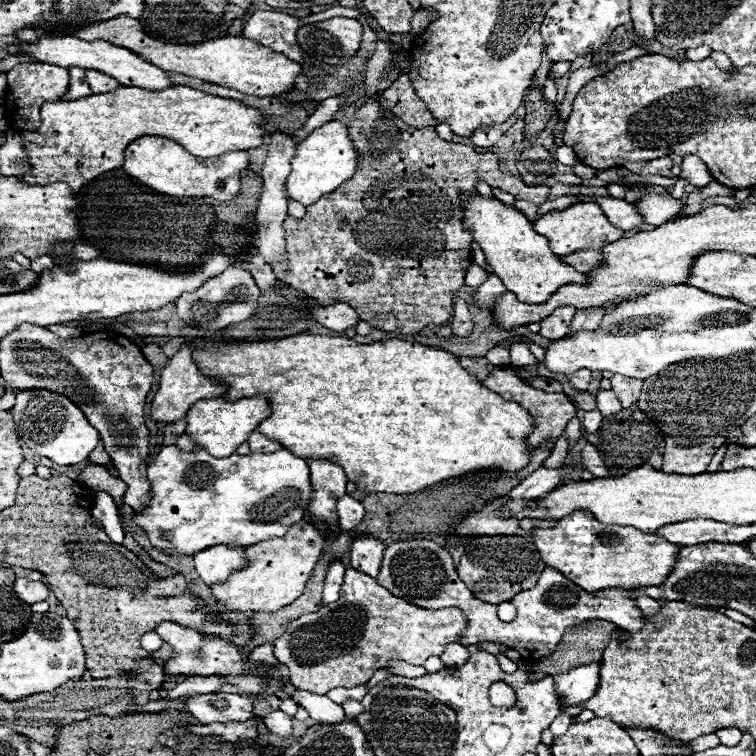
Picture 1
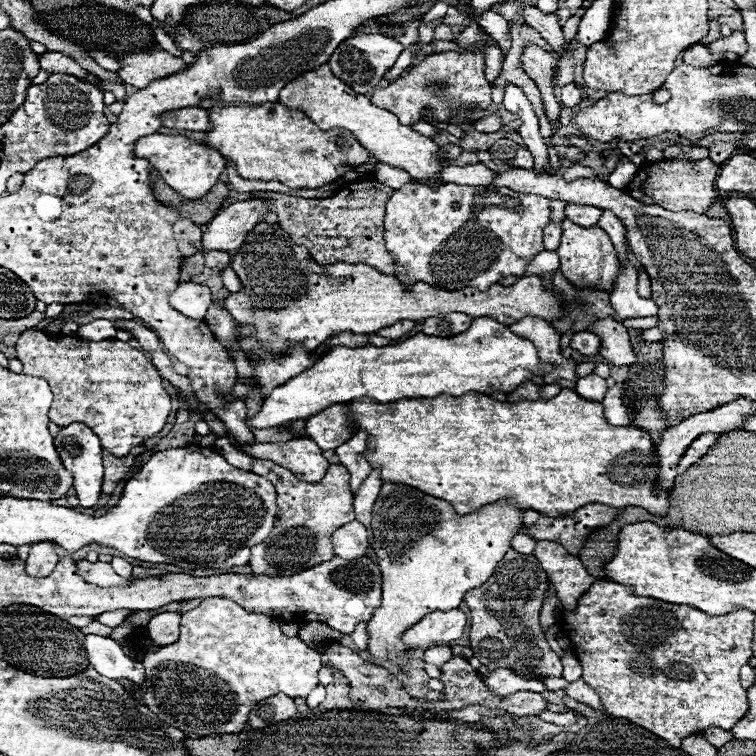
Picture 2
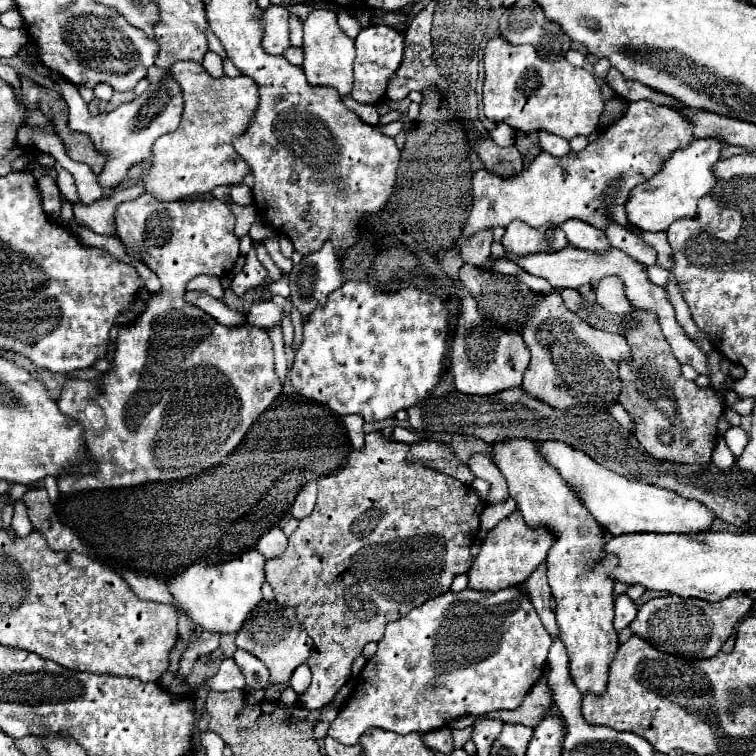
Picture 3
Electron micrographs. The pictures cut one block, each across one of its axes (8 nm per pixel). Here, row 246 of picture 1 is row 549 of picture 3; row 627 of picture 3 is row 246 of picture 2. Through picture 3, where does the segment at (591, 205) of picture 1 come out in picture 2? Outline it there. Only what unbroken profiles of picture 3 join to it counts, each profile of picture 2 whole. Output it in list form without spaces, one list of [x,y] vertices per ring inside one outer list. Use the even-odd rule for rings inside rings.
[[[570,220],[562,222],[562,240],[558,246],[558,256],[560,256],[560,270],[562,274],[578,288],[594,286],[598,290],[612,290],[614,288],[614,278],[616,272],[620,270],[620,260],[618,254],[610,242],[610,236],[598,228],[582,228]]]

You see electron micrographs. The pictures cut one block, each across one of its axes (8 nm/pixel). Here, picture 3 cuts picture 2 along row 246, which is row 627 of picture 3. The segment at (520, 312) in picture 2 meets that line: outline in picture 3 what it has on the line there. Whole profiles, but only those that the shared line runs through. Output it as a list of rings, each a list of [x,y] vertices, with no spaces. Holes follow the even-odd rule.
[[[262,600],[248,614],[248,620],[236,634],[236,646],[262,660],[270,670],[270,680],[274,680],[276,684],[284,684],[290,680],[296,666],[308,660],[312,644],[314,644],[312,638],[304,632],[304,626],[296,620],[296,610],[292,606],[280,606],[276,600]]]

